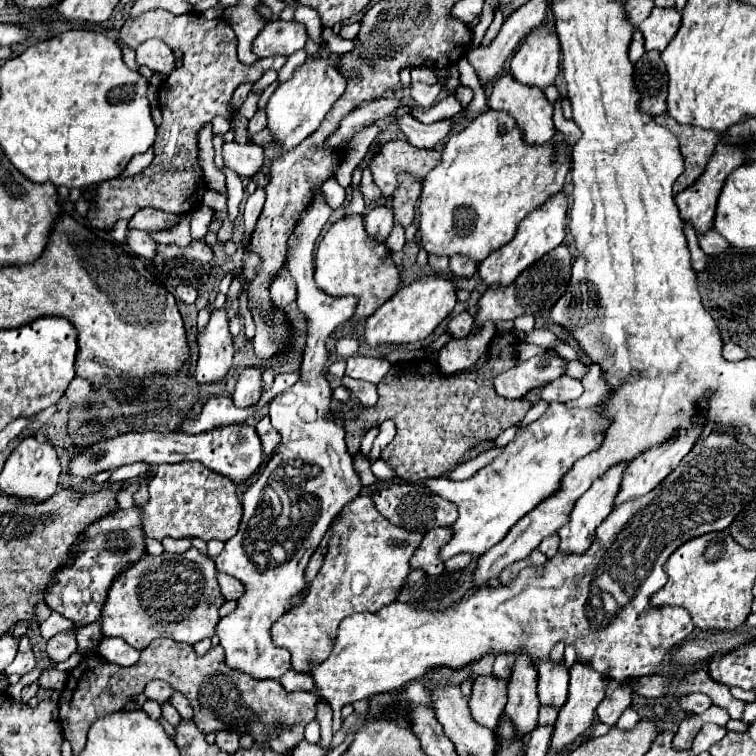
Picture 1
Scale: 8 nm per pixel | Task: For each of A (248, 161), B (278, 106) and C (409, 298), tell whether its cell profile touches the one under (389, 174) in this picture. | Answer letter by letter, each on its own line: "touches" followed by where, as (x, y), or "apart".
A: apart
B: apart
C: apart

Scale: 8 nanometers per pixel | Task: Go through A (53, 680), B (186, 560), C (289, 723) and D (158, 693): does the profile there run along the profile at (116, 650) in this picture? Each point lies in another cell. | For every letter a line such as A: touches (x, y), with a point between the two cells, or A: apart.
A: apart
B: touches (124, 641)
C: touches (117, 663)
D: apart

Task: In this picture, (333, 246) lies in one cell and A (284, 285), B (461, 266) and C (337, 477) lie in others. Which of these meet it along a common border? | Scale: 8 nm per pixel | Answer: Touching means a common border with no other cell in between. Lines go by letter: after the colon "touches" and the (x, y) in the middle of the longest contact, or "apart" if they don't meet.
A: apart
B: apart
C: touches (329, 294)

